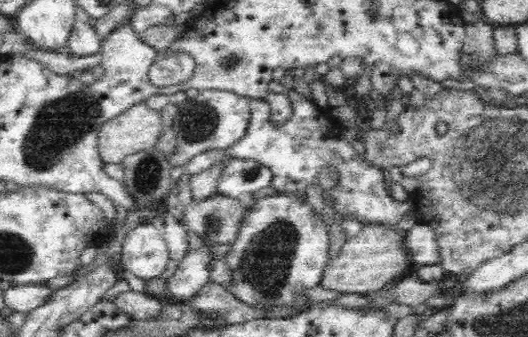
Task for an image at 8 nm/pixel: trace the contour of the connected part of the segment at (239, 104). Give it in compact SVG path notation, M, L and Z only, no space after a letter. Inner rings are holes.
M198 89L193 98L186 98L176 105L176 115L171 121L176 138L174 155L170 158L171 167L185 165L193 154L207 148L231 146L237 138L245 134L249 122L249 98L233 91L213 89Z

